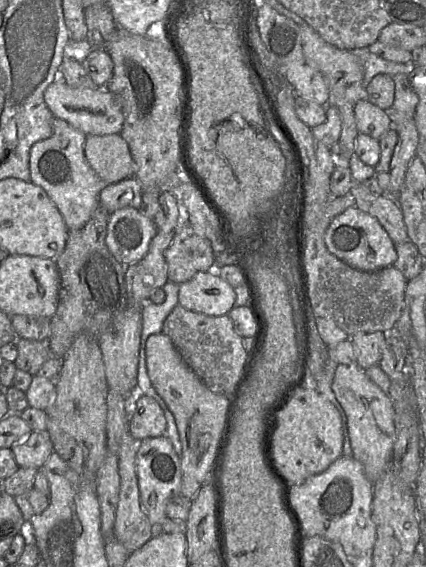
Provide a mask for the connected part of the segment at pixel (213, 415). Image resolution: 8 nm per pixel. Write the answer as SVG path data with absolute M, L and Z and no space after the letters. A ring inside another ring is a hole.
M166 334L150 335L146 340L145 352L149 379L174 415L182 444L180 495L193 500L201 486L209 482L208 473L223 427L228 397L213 393L205 386Z

